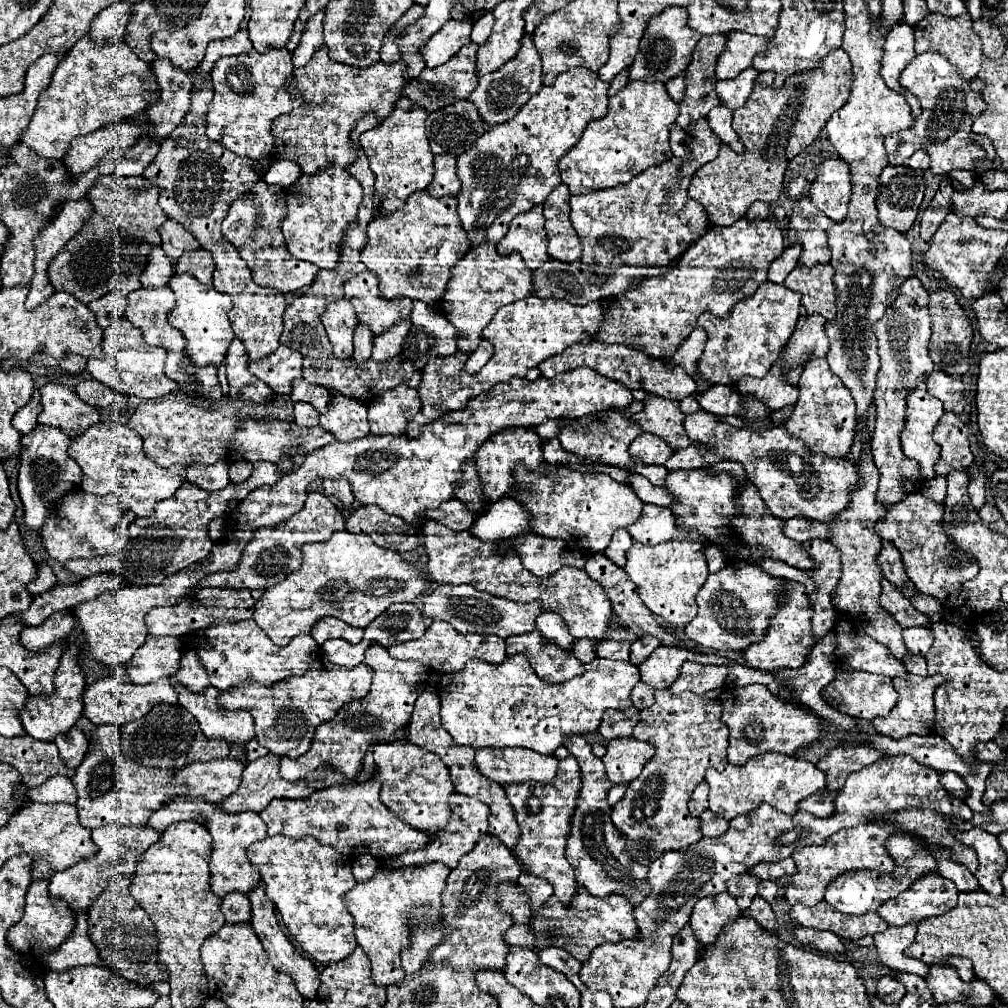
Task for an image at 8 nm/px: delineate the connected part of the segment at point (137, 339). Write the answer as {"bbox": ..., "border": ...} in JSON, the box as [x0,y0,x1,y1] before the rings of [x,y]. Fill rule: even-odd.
{"bbox":[87,318,179,400],"border":[[[119,318],[113,326],[105,328],[101,348],[103,348],[103,356],[89,358],[87,370],[89,370],[89,374],[93,374],[95,380],[107,384],[115,392],[137,396],[143,400],[153,400],[153,398],[163,398],[163,396],[175,394],[179,390],[177,382],[169,380],[163,372],[167,350],[159,348],[159,346],[149,346],[143,340],[141,330],[137,330],[127,318]]]}

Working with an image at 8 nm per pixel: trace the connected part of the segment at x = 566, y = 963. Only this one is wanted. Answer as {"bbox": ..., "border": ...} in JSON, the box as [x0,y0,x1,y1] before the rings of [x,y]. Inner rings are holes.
{"bbox":[537,946,587,992],"border":[[[549,946],[549,948],[543,948],[543,950],[537,950],[537,956],[545,966],[551,966],[553,970],[563,972],[577,986],[579,992],[583,992],[587,988],[579,978],[581,962],[577,962],[567,950],[561,950],[557,946]]]}

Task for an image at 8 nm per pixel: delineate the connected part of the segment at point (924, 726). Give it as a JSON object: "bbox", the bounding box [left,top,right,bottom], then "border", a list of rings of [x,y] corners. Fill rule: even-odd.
{"bbox":[873,674,943,740],"border":[[[909,674],[907,678],[893,678],[893,686],[899,694],[897,698],[897,704],[895,708],[887,714],[887,716],[879,716],[873,720],[873,726],[877,732],[885,734],[885,736],[891,736],[895,740],[899,738],[905,738],[909,734],[931,734],[934,731],[935,724],[935,706],[933,700],[933,694],[935,692],[935,686],[941,684],[943,678],[941,676],[915,676],[915,674]]]}

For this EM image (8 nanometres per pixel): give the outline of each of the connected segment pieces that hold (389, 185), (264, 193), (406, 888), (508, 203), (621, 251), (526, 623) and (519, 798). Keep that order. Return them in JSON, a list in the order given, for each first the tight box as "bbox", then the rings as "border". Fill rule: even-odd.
[{"bbox":[359,98,433,212],"border":[[[399,98],[393,114],[381,122],[377,128],[367,130],[359,136],[359,144],[369,158],[369,166],[375,174],[375,210],[393,212],[399,210],[407,196],[425,190],[433,180],[433,152],[425,134],[425,110],[409,102],[409,98]]]},{"bbox":[223,180,319,294],"border":[[[259,180],[253,186],[251,194],[237,198],[233,202],[227,218],[223,220],[223,236],[237,248],[239,256],[247,262],[247,266],[251,268],[253,280],[259,286],[277,288],[287,294],[287,292],[295,292],[299,288],[311,286],[319,268],[309,262],[301,262],[289,254],[285,246],[285,238],[281,234],[281,222],[285,220],[285,214],[287,214],[285,190],[269,186],[263,180]]]},{"bbox":[345,862,449,986],"border":[[[431,862],[429,866],[409,866],[409,870],[399,870],[397,874],[385,874],[385,870],[379,866],[371,880],[357,884],[345,894],[347,908],[355,918],[357,944],[363,946],[365,954],[371,958],[371,978],[377,982],[377,986],[389,986],[405,978],[399,960],[399,950],[409,944],[405,914],[413,906],[425,904],[429,908],[429,922],[433,922],[433,918],[437,918],[441,912],[441,890],[447,876],[449,868],[437,862]]]},{"bbox":[457,68,609,248],"border":[[[573,68],[573,70],[567,70],[565,74],[559,74],[553,84],[555,86],[543,86],[537,94],[531,96],[531,100],[517,112],[513,120],[505,124],[497,124],[491,130],[487,130],[481,138],[477,138],[477,142],[473,144],[473,150],[457,158],[457,174],[461,178],[461,194],[457,196],[459,200],[457,212],[467,232],[467,238],[471,242],[471,248],[483,242],[499,244],[509,228],[509,222],[517,214],[531,210],[531,206],[543,204],[547,196],[561,184],[559,168],[557,168],[559,160],[581,138],[587,122],[603,118],[607,114],[609,84],[601,82],[597,72]]]},{"bbox":[571,118,721,266],"border":[[[705,118],[689,126],[685,132],[689,136],[687,144],[693,152],[691,160],[671,158],[657,168],[637,174],[623,186],[571,196],[571,224],[583,248],[583,262],[663,266],[673,258],[679,258],[691,242],[707,232],[707,214],[697,200],[687,198],[687,186],[691,182],[691,174],[695,174],[701,164],[707,164],[717,156],[721,142],[717,142],[709,126],[705,126]]]},{"bbox":[423,584,541,638],"border":[[[439,584],[433,592],[423,596],[423,614],[431,620],[449,622],[457,632],[479,632],[479,634],[495,634],[499,638],[507,638],[511,634],[525,634],[535,630],[535,618],[541,614],[539,602],[519,604],[513,600],[497,598],[487,592],[479,592],[469,584],[453,586],[453,584]]]},{"bbox":[505,756,581,906],"border":[[[567,756],[559,762],[557,782],[549,786],[541,786],[537,782],[525,784],[509,784],[505,786],[505,794],[515,810],[515,820],[519,824],[519,840],[515,846],[515,856],[521,860],[529,874],[535,874],[553,884],[553,894],[559,898],[563,906],[569,906],[571,900],[579,894],[577,880],[571,864],[565,858],[565,846],[571,832],[571,820],[575,814],[575,804],[581,792],[581,770],[579,762],[573,756]]]}]

